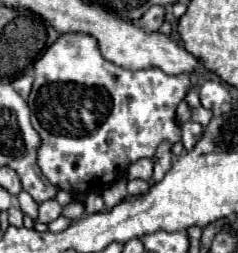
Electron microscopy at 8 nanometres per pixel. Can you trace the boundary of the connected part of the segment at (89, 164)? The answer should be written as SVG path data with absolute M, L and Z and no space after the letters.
M85 33L61 35L33 65L33 87L27 97L33 129L41 137L37 163L51 185L73 195L103 191L111 181L125 177L127 167L141 159L153 157L163 141L179 141L179 123L175 109L191 85L189 75L167 75L161 69L127 71L103 59L97 41Z

